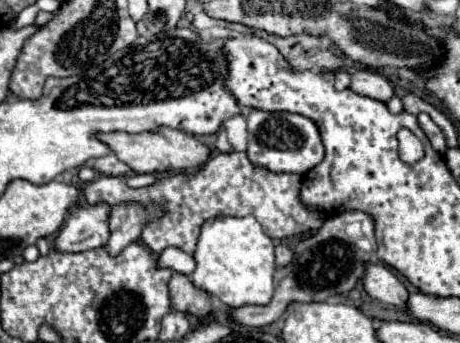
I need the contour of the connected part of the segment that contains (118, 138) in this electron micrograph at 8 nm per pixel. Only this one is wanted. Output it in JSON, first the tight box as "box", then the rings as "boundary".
{"box":[94,127,210,173],"boundary":[[[160,127],[162,131],[154,133],[98,133],[94,135],[102,143],[106,143],[120,161],[124,161],[134,173],[174,173],[174,171],[184,171],[184,169],[196,169],[200,163],[204,163],[210,155],[210,147],[200,143],[194,135],[170,129],[170,127]]]}

